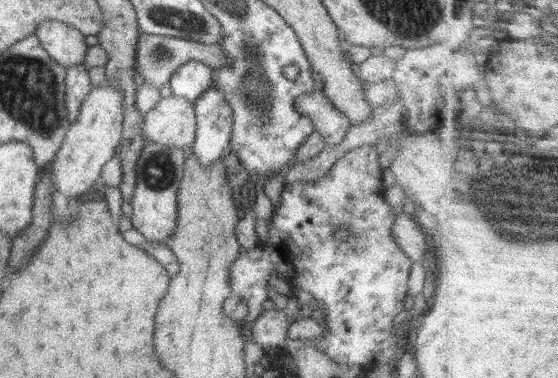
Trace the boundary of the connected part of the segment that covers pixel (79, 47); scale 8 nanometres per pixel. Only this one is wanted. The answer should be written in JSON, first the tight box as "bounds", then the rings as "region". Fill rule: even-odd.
{"bounds":[35,20,88,69],"region":[[[45,20],[35,34],[49,56],[65,69],[80,65],[85,60],[88,48],[85,35],[72,25],[58,20]]]}

